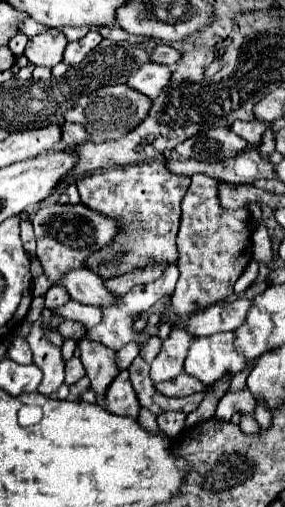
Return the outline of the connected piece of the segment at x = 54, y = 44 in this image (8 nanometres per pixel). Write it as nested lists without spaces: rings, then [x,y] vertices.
[[[51,29],[43,35],[29,39],[27,49],[25,49],[25,57],[29,61],[33,61],[35,65],[55,67],[63,59],[65,45],[67,45],[67,39],[63,37],[63,33],[59,29]]]

